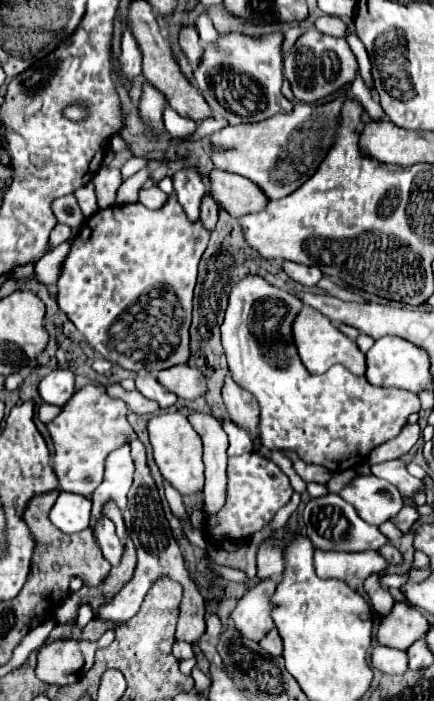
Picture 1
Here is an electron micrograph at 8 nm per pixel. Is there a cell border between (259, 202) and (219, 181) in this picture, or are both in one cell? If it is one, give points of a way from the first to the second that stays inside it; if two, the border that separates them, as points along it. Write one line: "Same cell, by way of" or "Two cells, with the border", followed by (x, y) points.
Same cell, by way of (225, 192)

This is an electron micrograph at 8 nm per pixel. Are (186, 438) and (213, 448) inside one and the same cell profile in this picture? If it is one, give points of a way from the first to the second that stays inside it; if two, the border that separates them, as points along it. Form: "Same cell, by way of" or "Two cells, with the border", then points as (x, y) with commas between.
Two cells, with the border (187, 416), (192, 428), (198, 433), (203, 442), (205, 484), (202, 494)

